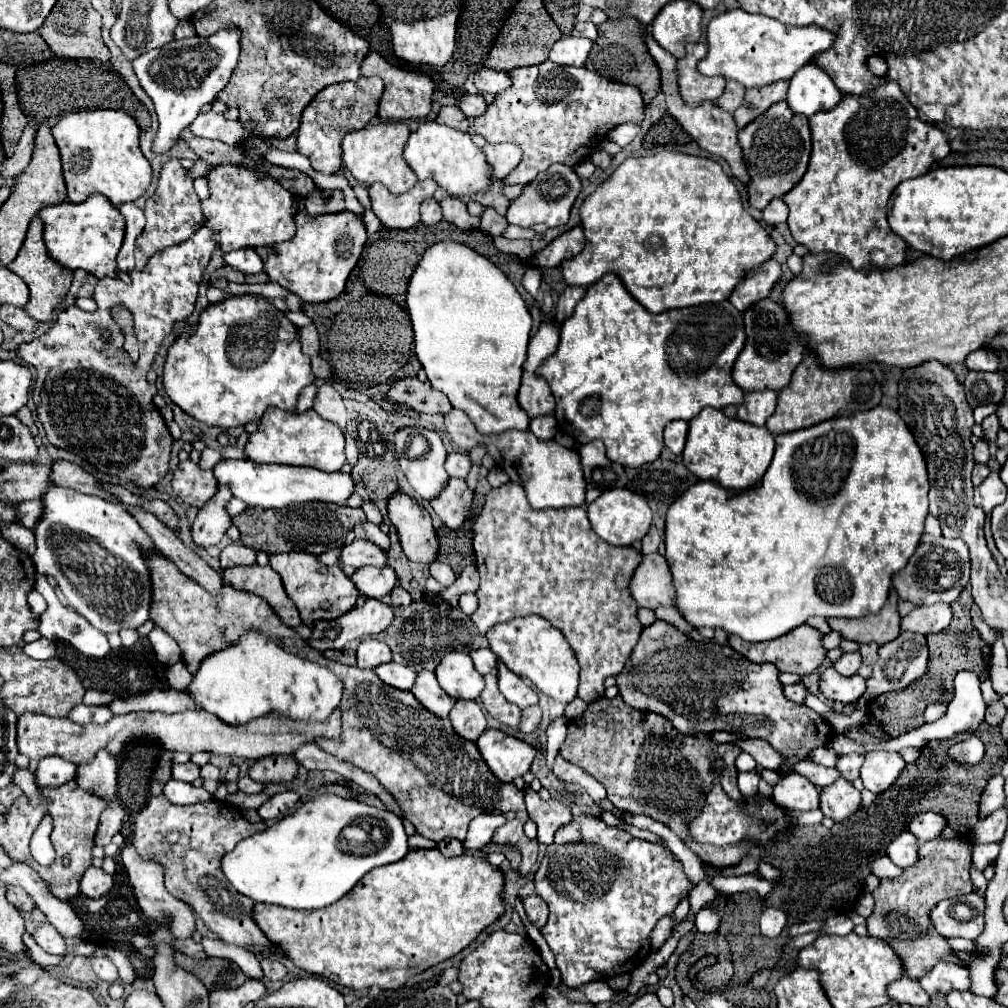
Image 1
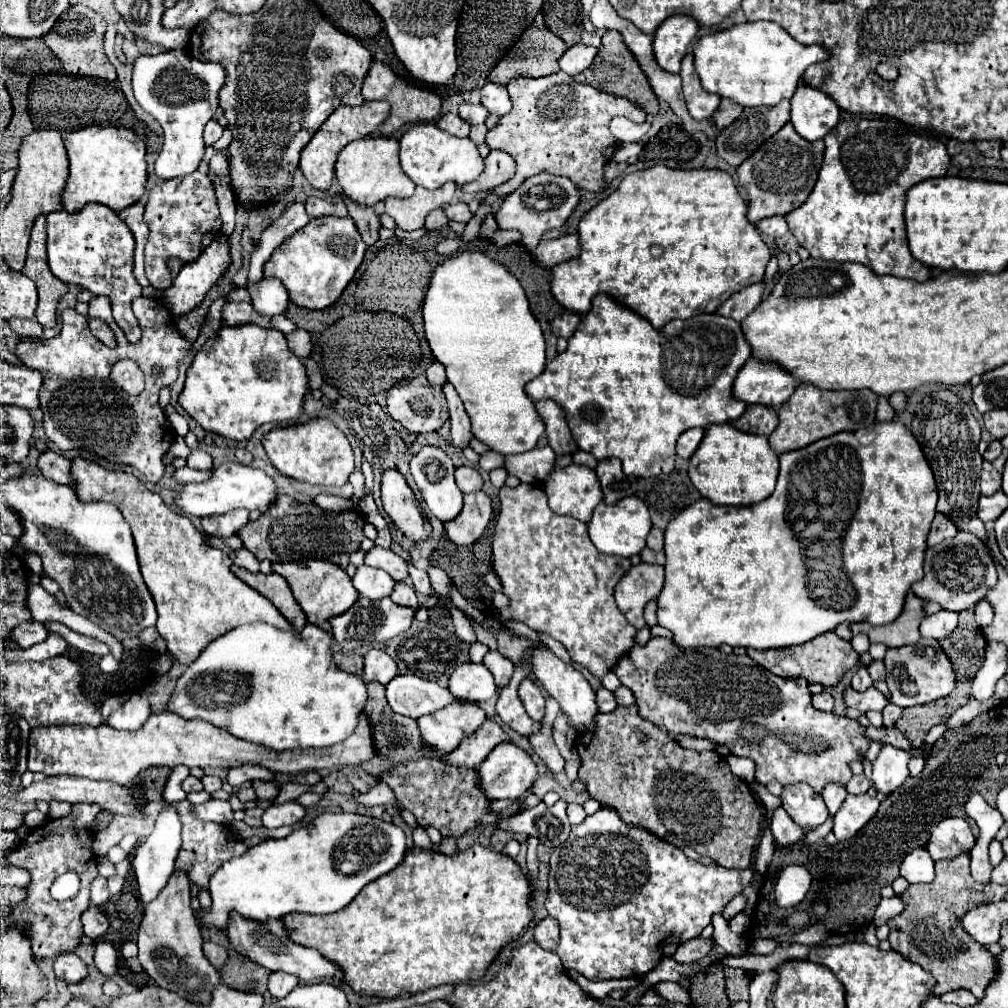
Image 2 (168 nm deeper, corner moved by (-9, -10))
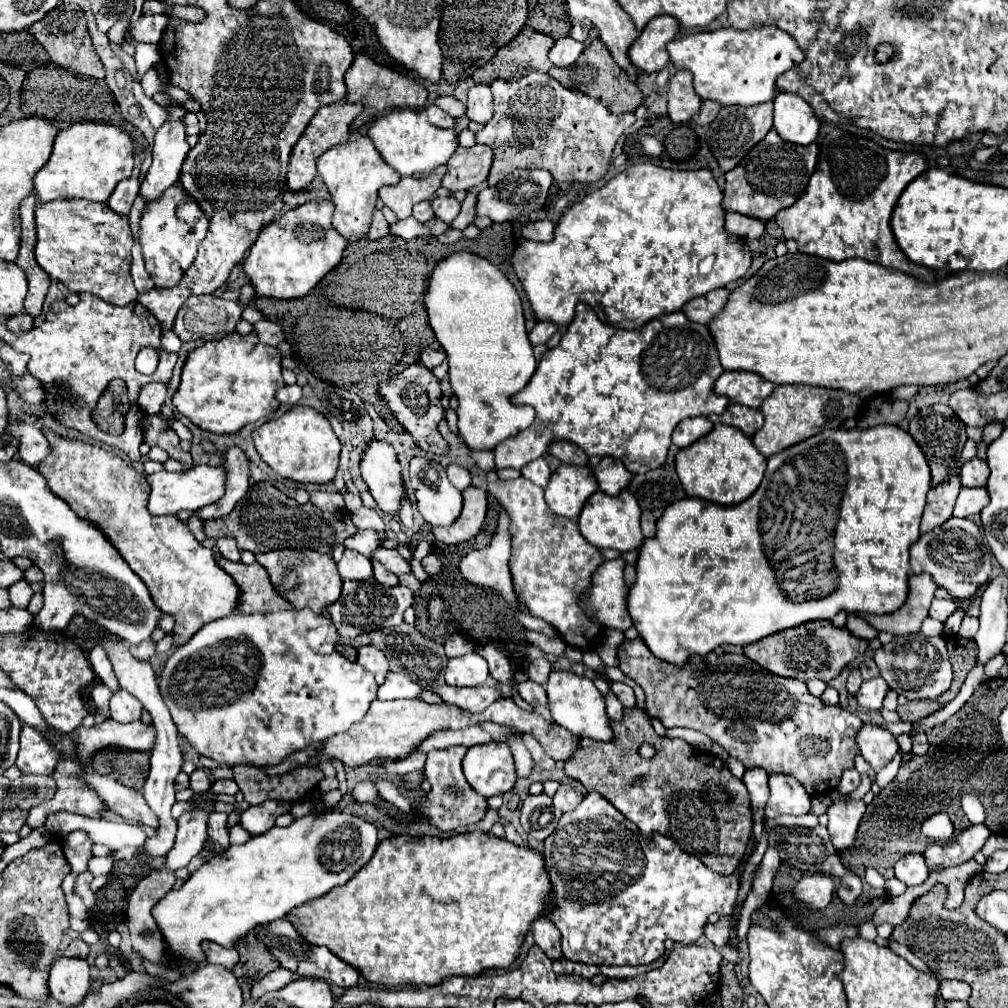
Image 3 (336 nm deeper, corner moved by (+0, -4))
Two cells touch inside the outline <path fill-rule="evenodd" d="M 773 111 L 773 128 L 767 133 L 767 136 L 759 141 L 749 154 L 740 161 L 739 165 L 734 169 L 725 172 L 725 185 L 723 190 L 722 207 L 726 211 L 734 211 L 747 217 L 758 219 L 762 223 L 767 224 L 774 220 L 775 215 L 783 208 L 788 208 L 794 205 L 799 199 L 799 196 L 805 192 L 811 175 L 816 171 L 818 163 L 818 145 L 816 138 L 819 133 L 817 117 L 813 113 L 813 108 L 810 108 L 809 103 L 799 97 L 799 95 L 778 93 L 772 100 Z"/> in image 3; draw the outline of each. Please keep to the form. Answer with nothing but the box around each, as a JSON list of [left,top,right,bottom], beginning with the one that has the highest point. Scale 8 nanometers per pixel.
[[772,93,819,146],[722,130,818,224]]

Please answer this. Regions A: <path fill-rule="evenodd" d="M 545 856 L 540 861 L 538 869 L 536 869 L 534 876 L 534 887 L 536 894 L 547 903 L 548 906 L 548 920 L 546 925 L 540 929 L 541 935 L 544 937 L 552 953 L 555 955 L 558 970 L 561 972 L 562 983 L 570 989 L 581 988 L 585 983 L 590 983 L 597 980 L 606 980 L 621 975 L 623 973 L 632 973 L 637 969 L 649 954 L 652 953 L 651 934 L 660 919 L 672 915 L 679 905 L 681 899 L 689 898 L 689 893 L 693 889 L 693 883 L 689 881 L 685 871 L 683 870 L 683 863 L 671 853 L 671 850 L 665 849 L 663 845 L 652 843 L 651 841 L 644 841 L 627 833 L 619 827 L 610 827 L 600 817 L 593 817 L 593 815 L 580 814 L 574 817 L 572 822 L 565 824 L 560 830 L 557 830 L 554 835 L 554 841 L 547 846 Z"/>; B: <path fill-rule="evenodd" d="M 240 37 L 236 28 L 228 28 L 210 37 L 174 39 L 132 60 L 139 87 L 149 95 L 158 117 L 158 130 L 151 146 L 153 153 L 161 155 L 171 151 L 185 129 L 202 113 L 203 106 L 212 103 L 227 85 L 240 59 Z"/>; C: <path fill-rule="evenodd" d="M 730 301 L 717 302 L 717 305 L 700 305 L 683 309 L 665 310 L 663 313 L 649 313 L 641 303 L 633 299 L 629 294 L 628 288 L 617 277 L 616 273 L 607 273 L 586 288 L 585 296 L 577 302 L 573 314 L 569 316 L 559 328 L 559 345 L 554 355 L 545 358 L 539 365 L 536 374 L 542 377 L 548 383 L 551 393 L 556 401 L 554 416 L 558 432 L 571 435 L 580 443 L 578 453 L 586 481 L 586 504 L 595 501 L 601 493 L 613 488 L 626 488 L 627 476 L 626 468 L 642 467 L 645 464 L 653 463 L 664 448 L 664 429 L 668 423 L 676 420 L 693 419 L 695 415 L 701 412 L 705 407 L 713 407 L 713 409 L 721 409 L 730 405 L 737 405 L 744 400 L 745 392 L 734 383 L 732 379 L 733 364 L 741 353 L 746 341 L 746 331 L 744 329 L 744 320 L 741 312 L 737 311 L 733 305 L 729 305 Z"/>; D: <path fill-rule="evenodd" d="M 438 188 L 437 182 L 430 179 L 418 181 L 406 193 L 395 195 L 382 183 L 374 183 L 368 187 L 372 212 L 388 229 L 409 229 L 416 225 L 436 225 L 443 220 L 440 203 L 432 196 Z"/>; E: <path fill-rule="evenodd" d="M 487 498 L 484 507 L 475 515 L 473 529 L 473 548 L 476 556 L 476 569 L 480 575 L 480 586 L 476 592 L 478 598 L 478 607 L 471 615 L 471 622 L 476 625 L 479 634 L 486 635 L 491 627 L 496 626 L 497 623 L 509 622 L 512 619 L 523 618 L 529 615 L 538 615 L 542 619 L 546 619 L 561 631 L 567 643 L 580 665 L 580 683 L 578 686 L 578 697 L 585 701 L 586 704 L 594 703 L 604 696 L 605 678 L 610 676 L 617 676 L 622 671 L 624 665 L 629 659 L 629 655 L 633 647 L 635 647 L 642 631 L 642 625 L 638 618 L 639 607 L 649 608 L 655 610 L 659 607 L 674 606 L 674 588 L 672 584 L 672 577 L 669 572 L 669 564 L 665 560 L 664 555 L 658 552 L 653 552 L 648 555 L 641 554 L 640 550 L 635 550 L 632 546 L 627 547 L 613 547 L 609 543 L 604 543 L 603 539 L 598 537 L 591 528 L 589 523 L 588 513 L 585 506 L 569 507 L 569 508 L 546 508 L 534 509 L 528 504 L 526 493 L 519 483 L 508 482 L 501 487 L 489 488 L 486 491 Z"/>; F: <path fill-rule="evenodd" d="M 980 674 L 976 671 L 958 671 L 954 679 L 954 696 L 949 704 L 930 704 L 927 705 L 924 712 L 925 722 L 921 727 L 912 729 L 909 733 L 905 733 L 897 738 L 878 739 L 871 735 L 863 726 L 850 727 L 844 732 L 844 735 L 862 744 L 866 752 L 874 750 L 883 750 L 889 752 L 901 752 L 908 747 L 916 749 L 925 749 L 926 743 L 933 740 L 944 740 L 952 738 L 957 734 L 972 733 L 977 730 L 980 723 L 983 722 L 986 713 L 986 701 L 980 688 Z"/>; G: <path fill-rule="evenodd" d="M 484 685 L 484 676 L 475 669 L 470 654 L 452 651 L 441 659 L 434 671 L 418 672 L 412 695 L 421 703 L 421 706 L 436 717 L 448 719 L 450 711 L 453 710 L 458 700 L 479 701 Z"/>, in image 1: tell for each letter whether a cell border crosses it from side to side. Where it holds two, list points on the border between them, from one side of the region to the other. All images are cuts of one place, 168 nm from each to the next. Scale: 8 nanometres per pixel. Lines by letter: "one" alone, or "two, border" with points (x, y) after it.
A: one
B: one
C: two, border (580, 445), (598, 439), (604, 445), (607, 456), (615, 462), (619, 462), (625, 468)
D: two, border (432, 196), (428, 197), (419, 206), (419, 221), (421, 224)
E: two, border (642, 554), (641, 561), (636, 566), (627, 587), (628, 593), (638, 607)
F: two, border (948, 704), (943, 715), (932, 722), (926, 723)
G: two, border (434, 671), (438, 684), (458, 699)

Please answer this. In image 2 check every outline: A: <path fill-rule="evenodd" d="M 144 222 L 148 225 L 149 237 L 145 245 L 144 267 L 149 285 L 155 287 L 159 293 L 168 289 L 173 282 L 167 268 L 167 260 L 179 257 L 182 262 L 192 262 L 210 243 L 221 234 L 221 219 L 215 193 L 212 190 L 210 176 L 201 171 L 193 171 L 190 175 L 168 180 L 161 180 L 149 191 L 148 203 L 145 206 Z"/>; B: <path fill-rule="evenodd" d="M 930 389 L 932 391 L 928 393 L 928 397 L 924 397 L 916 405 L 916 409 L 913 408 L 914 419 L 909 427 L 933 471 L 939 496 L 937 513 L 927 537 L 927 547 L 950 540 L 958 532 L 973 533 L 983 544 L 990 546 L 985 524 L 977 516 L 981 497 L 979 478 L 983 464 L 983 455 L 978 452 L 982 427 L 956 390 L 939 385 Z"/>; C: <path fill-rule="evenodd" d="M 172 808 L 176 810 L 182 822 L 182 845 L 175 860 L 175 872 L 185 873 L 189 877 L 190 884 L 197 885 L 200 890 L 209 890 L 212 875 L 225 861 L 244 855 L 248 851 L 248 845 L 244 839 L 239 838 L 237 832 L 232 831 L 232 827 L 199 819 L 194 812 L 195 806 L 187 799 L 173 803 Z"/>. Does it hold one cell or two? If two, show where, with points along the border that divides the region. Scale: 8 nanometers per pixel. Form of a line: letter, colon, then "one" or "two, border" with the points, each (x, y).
A: one
B: two, border (937, 513), (940, 512), (947, 516), (959, 531)
C: one

